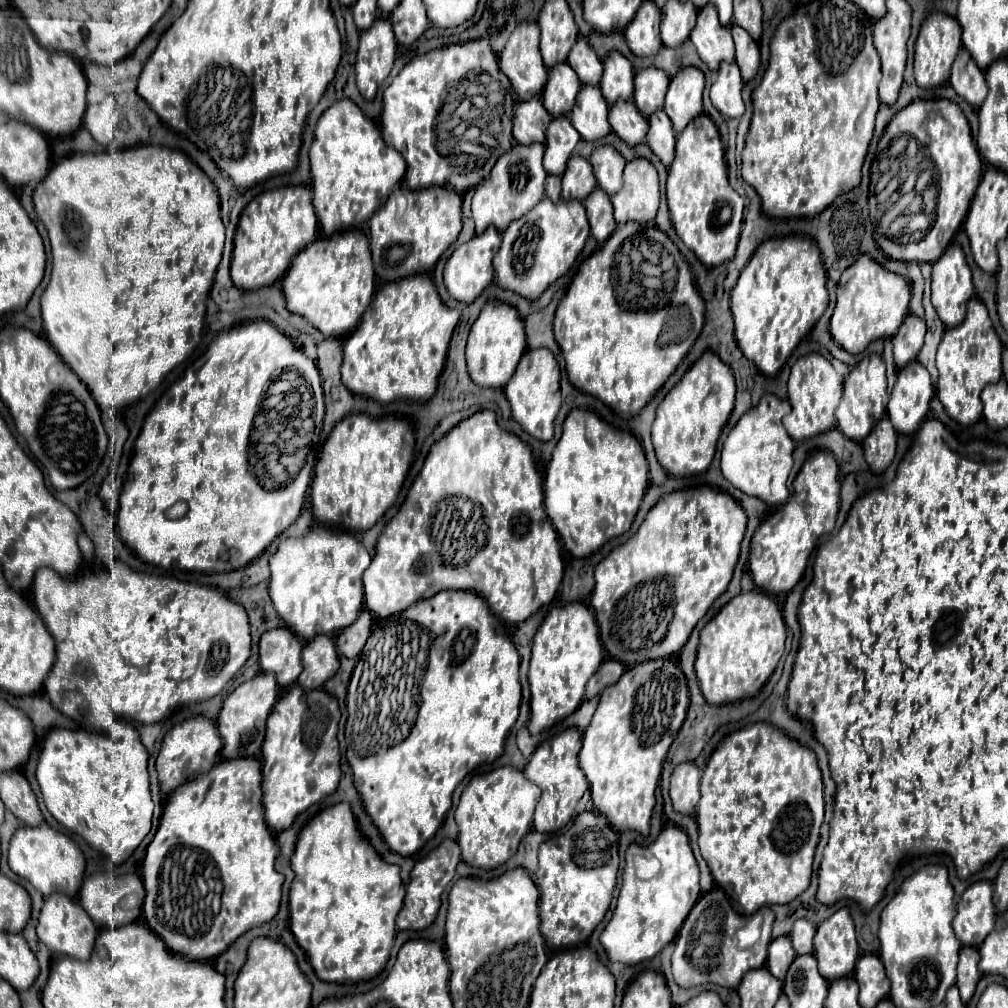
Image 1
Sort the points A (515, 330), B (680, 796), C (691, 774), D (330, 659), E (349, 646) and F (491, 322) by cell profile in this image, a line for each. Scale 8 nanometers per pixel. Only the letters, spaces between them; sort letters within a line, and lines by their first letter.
A F
B C
D
E

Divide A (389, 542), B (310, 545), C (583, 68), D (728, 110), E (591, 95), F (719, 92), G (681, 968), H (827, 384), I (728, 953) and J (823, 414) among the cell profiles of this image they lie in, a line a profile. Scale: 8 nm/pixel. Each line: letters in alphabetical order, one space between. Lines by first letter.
A
B
C
D F
E
G I
H J

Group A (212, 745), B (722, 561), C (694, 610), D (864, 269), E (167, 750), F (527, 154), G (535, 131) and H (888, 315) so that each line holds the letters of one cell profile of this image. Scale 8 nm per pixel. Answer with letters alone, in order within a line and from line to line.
A E
B C
D H
F
G

